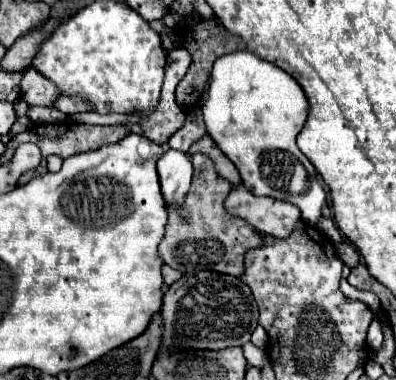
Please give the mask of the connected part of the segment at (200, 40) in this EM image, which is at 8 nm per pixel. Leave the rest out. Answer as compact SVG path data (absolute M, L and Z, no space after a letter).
M211 17L211 19L201 19L201 21L197 21L197 23L193 23L191 27L187 27L185 29L185 39L183 39L183 35L181 35L181 43L189 49L189 53L191 53L191 67L189 67L189 71L187 71L187 75L181 79L181 83L177 85L177 103L179 103L179 107L183 109L183 111L191 111L191 109L195 109L197 105L199 105L199 101L201 101L201 95L203 95L203 91L205 91L205 87L207 87L207 81L209 81L209 75L211 75L211 67L213 67L213 61L217 59L217 57L223 57L223 55L227 55L227 53L231 53L231 47L227 45L229 41L233 41L233 51L243 51L245 49L245 41L241 39L241 37L237 37L237 35L233 35L233 33L229 33L223 25L221 25L221 21L217 19L217 17Z

